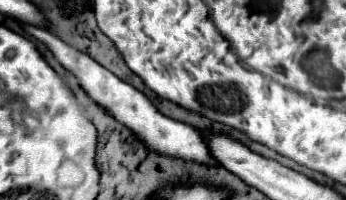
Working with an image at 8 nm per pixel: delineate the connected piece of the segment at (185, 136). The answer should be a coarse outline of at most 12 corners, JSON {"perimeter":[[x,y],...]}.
{"perimeter":[[46,29],[48,45],[82,89],[148,149],[218,165],[194,127],[162,115],[130,83]]}

